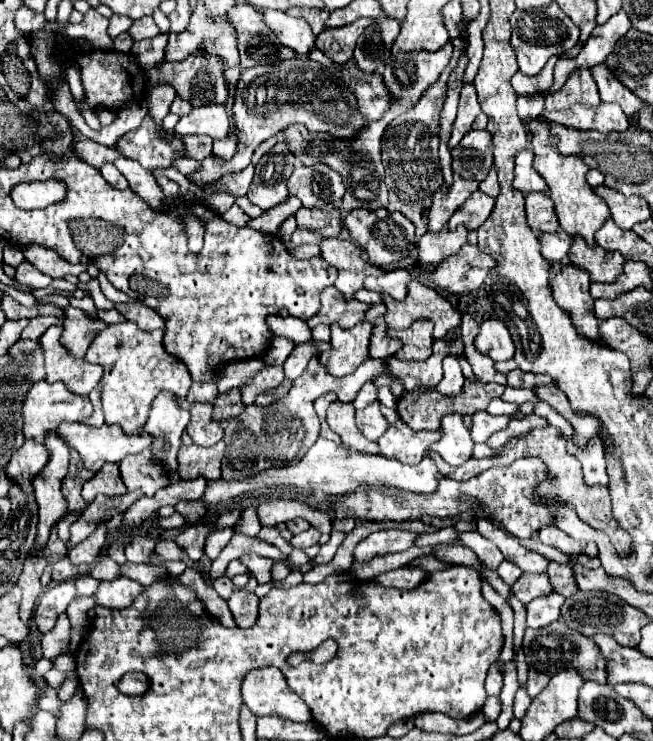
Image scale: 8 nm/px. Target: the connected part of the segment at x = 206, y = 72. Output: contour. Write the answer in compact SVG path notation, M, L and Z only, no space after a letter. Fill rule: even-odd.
M197 52L187 56L183 62L163 62L159 68L153 68L147 72L147 84L173 84L177 90L177 96L183 100L189 100L193 106L205 106L205 104L225 104L229 96L229 86L225 80L225 60L219 56L211 56L209 52Z

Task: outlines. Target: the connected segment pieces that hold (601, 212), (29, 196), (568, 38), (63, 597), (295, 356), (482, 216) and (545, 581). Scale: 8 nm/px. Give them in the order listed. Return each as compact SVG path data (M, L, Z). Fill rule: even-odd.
M533 120L529 124L529 132L533 134L533 138L531 138L531 146L533 146L533 154L535 154L533 168L541 174L541 178L549 186L549 196L555 202L555 212L557 212L557 220L559 220L561 228L569 236L581 236L587 244L595 244L597 228L601 228L601 224L605 224L605 220L609 220L609 206L585 182L585 174L589 168L583 164L581 158L561 156L553 148L553 138L549 134L547 124Z
M59 180L21 183L13 188L11 198L21 210L37 210L65 198L65 184Z
M557 2L549 4L549 8L531 8L531 10L515 10L511 16L511 44L517 52L519 70L527 76L537 76L551 56L567 52L579 42L579 28L573 20L559 8Z
M73 580L49 586L39 596L39 602L37 602L37 608L35 608L35 622L37 622L39 632L49 632L55 626L57 616L67 610L73 596L75 596Z
M315 338L307 340L307 342L303 342L303 344L295 344L293 352L289 354L289 358L287 358L285 364L283 364L285 378L289 378L289 380L299 378L299 376L303 374L305 366L307 366L307 362L311 360L311 356L319 354L321 350L323 350L323 342L319 342L319 340L315 340Z
M481 190L473 192L473 196L469 196L465 204L461 204L461 208L457 208L457 212L453 212L453 216L449 218L449 230L459 224L465 224L469 230L477 230L491 214L493 204L495 198L483 194Z
M523 574L513 586L513 594L517 594L517 600L523 604L527 604L531 598L545 596L547 592L553 592L547 574Z

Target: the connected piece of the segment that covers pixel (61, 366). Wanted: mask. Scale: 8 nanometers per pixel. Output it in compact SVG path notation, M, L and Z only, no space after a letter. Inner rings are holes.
M49 326L39 338L45 352L45 380L63 382L73 394L89 396L89 392L101 382L103 370L97 364L71 358L69 352L59 344L61 330L63 326Z

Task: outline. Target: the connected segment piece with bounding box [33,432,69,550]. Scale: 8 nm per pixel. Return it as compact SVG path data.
M57 432L45 434L45 448L49 448L49 460L45 468L33 478L35 498L39 504L39 530L35 538L35 550L45 546L51 526L67 512L67 502L61 494L61 480L67 474L69 448L57 436Z

